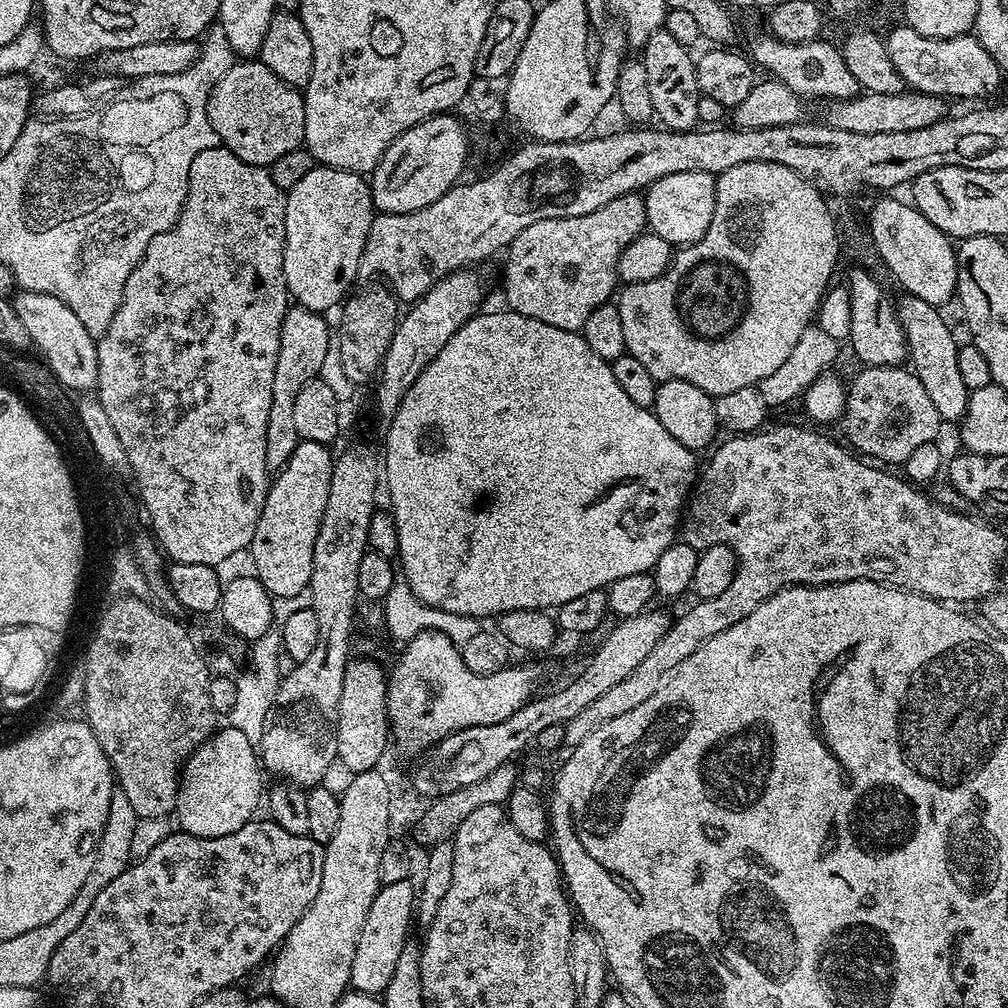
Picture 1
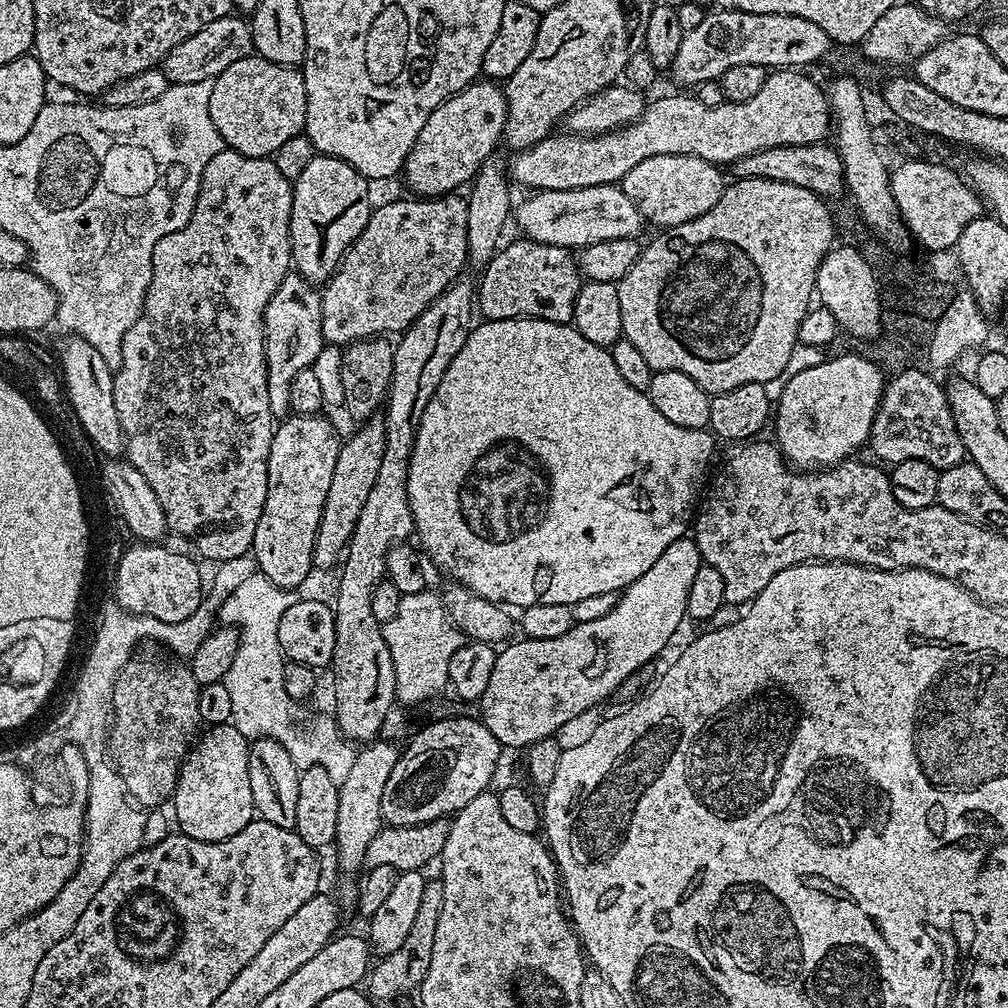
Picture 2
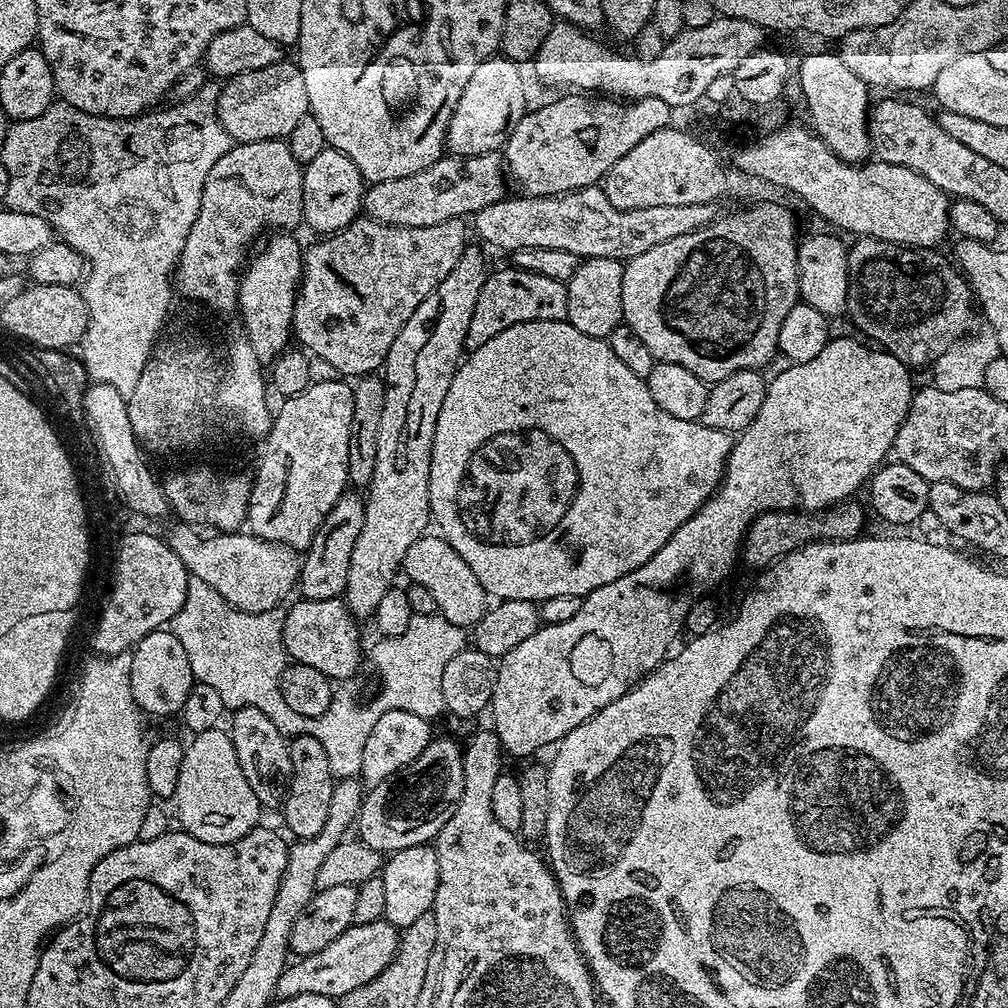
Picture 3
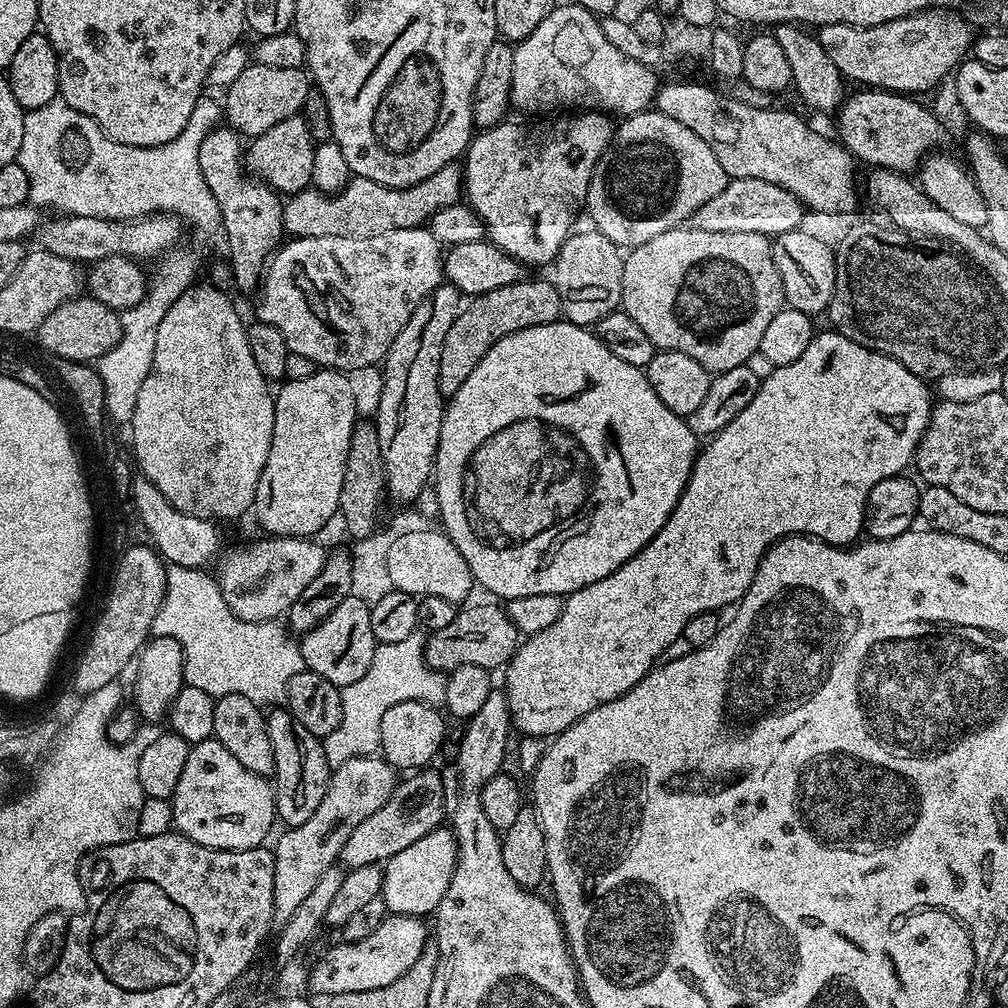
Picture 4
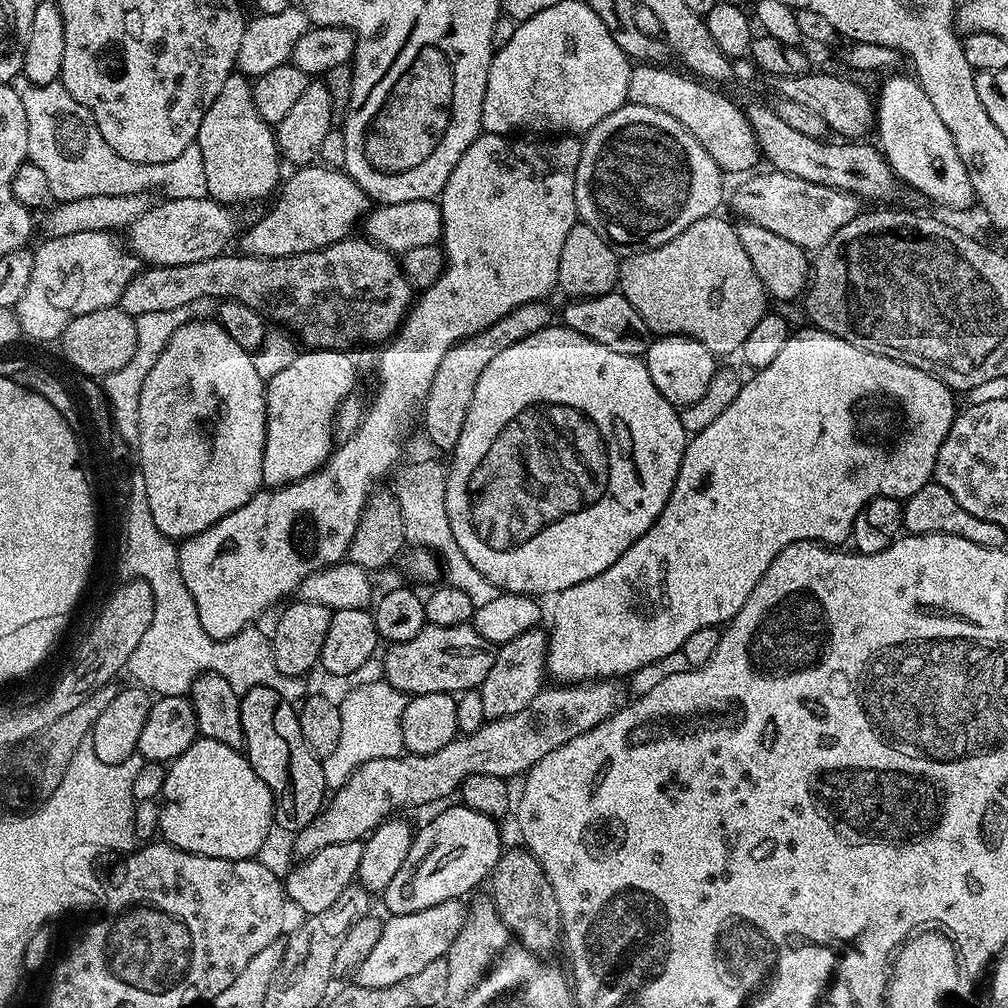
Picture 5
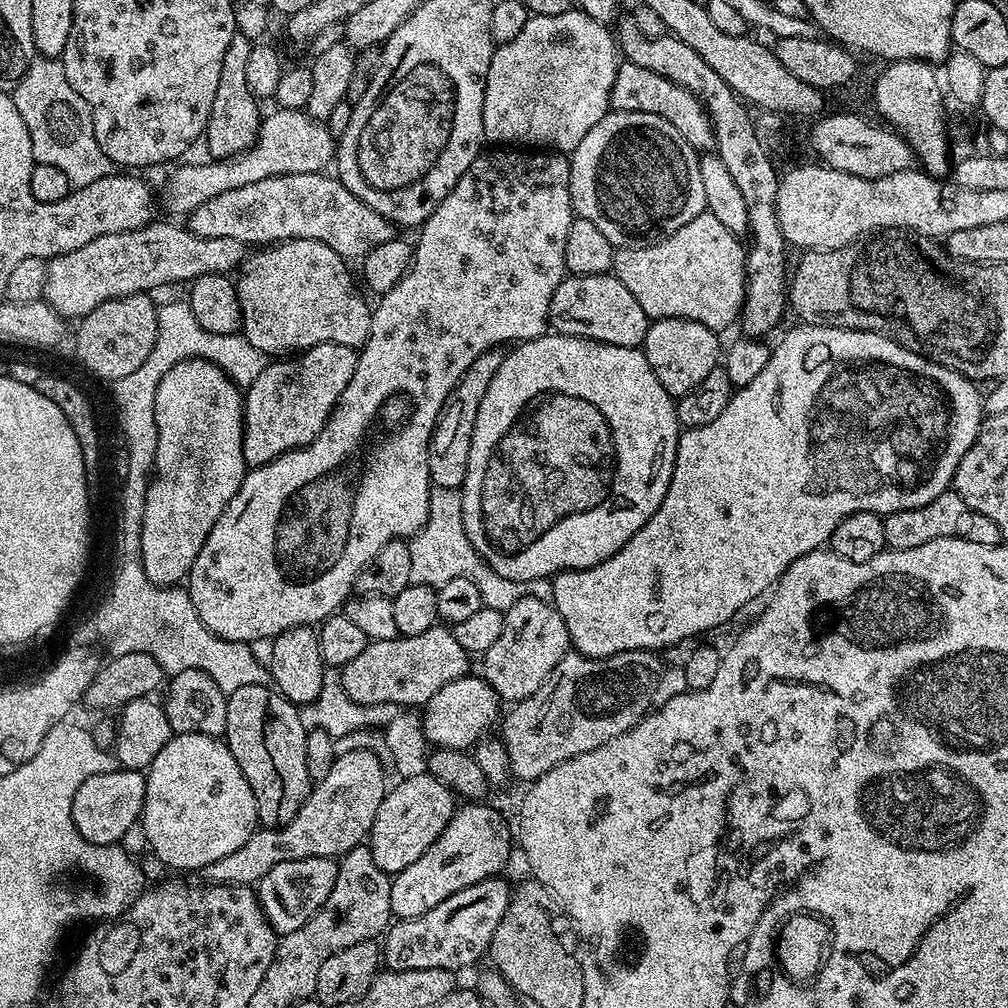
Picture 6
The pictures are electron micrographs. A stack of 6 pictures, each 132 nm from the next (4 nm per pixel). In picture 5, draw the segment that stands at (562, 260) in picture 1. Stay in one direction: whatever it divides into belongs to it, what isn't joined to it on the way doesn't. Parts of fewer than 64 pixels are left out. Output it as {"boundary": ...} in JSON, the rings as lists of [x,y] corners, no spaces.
{"boundary":[[[531,300],[498,318],[486,330],[468,340],[462,340],[444,355],[434,382],[430,382],[430,390],[424,395],[422,405],[422,422],[428,440],[444,454],[451,453],[458,446],[458,437],[462,435],[462,426],[466,422],[466,414],[470,410],[470,398],[474,398],[474,386],[478,386],[478,378],[482,378],[482,370],[494,358],[494,354],[502,354],[506,346],[514,346],[514,342],[522,342],[522,338],[530,338],[530,334],[538,334],[538,330],[549,327],[553,323],[552,312],[544,300]]]}

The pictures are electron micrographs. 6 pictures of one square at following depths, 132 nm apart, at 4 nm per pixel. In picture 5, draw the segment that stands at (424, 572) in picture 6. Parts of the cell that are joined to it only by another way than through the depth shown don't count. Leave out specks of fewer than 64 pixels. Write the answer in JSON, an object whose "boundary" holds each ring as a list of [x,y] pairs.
{"boundary":[[[420,460],[409,468],[401,467],[396,478],[394,491],[398,506],[402,506],[402,530],[404,539],[413,549],[427,550],[438,557],[442,565],[442,576],[445,581],[458,590],[462,590],[474,602],[476,609],[486,606],[494,598],[502,595],[498,586],[486,578],[482,573],[474,570],[474,565],[466,554],[462,554],[462,546],[454,538],[454,530],[450,530],[450,518],[446,514],[446,482],[448,469],[436,460]]]}

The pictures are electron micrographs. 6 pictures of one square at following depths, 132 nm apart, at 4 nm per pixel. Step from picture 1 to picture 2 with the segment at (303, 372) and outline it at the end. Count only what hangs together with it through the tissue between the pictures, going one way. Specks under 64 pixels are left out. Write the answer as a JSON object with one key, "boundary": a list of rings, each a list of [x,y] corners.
{"boundary":[[[290,274],[274,290],[264,311],[266,346],[266,391],[270,394],[273,417],[284,418],[290,412],[290,382],[302,370],[312,367],[314,358],[326,347],[322,334],[321,293],[305,276]]]}

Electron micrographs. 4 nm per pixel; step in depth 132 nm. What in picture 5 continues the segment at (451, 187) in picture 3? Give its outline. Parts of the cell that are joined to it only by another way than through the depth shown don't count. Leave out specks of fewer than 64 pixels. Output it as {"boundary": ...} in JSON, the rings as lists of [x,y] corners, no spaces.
{"boundary":[[[297,167],[293,171],[296,173],[283,181],[275,197],[276,205],[261,220],[254,221],[245,232],[243,229],[239,233],[239,251],[243,255],[286,258],[325,248],[353,235],[352,227],[355,224],[357,227],[370,211],[370,197],[352,181],[347,171],[316,167]]]}

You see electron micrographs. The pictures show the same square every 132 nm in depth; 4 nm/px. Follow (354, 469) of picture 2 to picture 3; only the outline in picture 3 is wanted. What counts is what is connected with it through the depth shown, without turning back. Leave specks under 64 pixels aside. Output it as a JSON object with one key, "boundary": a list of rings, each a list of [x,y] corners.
{"boundary":[[[345,490],[334,502],[334,508],[318,526],[310,546],[300,565],[298,592],[305,600],[339,600],[346,590],[346,574],[350,571],[350,554],[354,554],[354,542],[362,531],[365,497],[356,490]]]}

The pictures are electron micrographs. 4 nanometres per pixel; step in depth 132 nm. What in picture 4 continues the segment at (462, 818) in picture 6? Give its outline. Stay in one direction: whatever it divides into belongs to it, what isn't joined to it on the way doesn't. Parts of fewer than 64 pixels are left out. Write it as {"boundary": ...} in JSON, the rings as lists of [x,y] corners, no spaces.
{"boundary":[[[438,827],[426,834],[426,838],[418,838],[418,842],[406,846],[406,850],[398,850],[398,854],[382,864],[382,895],[389,913],[421,918],[427,917],[427,912],[428,915],[435,913],[438,902],[442,902],[442,894],[446,894],[446,886],[450,886],[450,878],[454,878],[455,869],[456,835],[452,833],[451,827]]]}

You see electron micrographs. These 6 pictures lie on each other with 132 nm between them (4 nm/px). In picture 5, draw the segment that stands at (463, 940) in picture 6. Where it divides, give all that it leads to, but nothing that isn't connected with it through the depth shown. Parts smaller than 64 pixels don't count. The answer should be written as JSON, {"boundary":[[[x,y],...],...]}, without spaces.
{"boundary":[[[463,899],[438,902],[438,906],[430,906],[430,910],[418,910],[414,914],[401,916],[389,915],[384,920],[382,935],[374,950],[370,950],[366,962],[362,962],[355,970],[355,983],[367,988],[378,986],[394,986],[394,982],[402,982],[402,978],[410,978],[410,974],[418,974],[429,962],[443,960],[447,957],[454,938],[464,928],[468,920],[469,909]]]}

